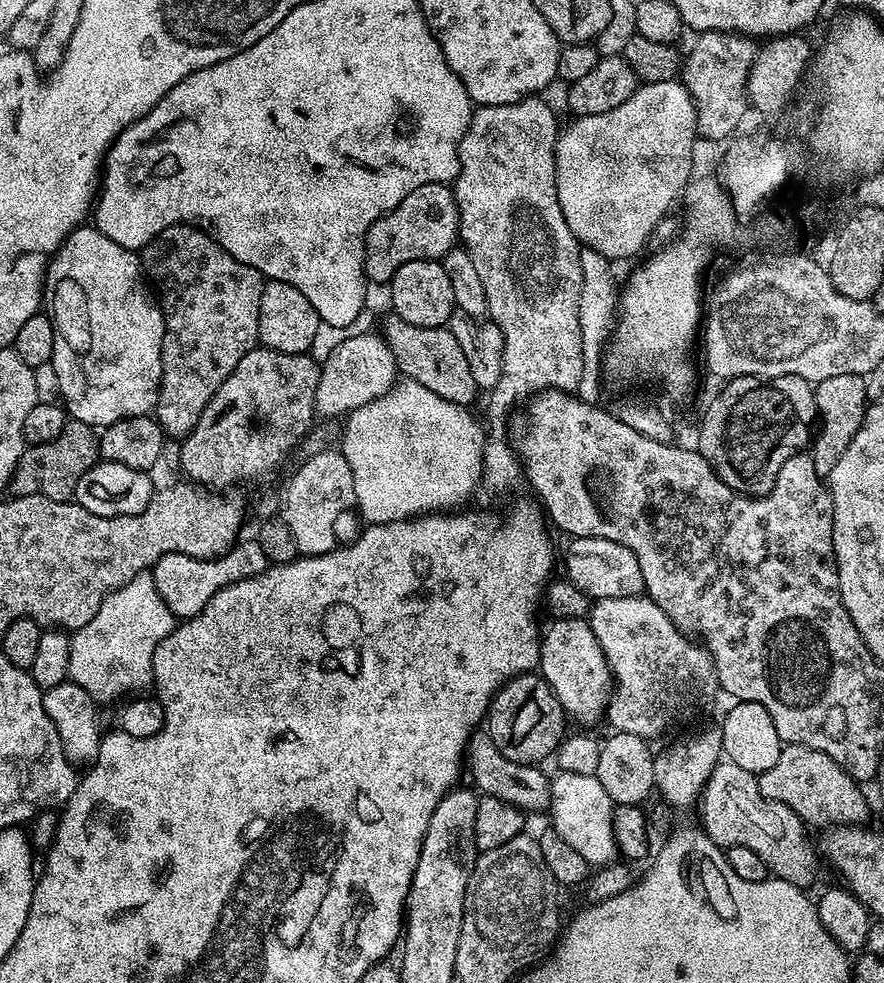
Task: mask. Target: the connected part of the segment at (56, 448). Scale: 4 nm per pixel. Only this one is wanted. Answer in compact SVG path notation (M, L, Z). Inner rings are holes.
M72 420L64 428L64 433L54 442L38 444L27 449L12 476L11 495L13 497L45 496L51 500L71 501L76 495L76 487L82 474L86 474L86 470L90 470L100 459L97 429L90 424Z

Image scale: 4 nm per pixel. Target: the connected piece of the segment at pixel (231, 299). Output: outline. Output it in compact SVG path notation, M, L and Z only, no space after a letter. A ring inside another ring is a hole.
M176 224L162 230L162 234L158 234L152 243L142 249L142 268L158 293L160 307L164 309L164 374L154 416L169 437L185 438L196 429L206 406L222 382L230 378L234 366L242 362L251 348L257 347L260 338L260 303L266 277L254 270L254 266L238 262L238 258L231 256L216 241L216 237L205 229L190 224Z

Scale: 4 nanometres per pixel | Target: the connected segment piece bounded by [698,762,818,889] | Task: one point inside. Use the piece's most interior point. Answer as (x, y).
(733, 811)

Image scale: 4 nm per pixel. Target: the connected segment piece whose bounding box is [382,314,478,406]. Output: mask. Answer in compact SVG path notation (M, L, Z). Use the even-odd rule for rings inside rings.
M392 314L389 317L382 329L382 335L396 358L399 375L426 386L426 390L434 390L434 394L438 394L440 398L446 398L455 404L472 406L478 389L474 382L474 373L470 370L470 362L466 362L466 354L462 346L458 346L455 331L448 326L410 326L410 322L398 315Z

